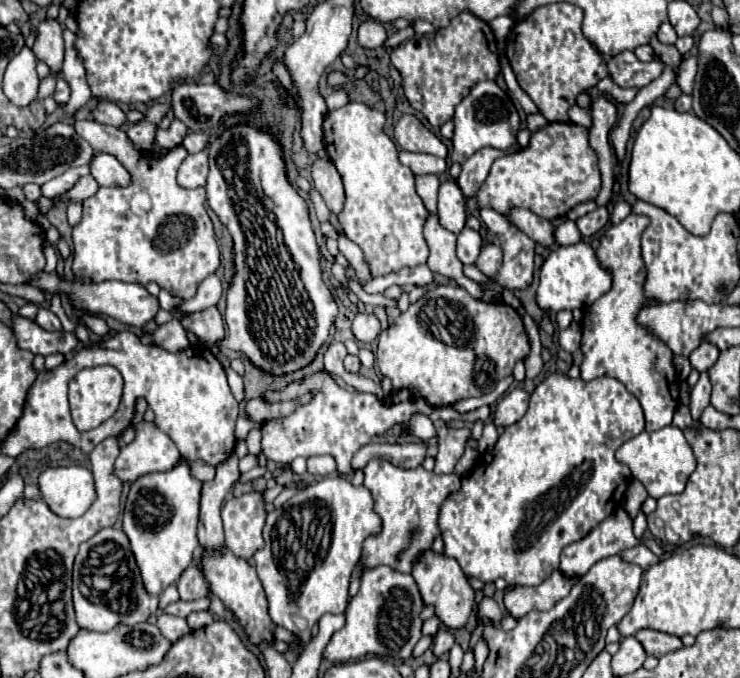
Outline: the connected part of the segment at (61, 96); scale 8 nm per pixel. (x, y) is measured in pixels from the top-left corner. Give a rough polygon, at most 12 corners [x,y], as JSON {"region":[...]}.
{"region":[[63,76],[57,78],[55,100],[59,104],[69,102],[69,84]]}

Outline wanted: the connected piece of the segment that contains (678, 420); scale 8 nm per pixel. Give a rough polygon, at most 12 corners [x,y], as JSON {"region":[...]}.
{"region":[[685,404],[673,414],[673,424],[681,430],[691,426],[691,414]]}

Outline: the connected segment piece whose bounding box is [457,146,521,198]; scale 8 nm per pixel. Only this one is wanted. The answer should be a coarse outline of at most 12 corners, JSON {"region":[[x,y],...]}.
{"region":[[481,148],[463,164],[457,184],[467,198],[479,192],[489,176],[493,160],[513,154],[505,151]]}

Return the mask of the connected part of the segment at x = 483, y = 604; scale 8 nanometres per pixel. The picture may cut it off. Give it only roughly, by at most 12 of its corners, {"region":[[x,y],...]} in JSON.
{"region":[[489,596],[477,604],[477,620],[501,620],[497,602]]}

